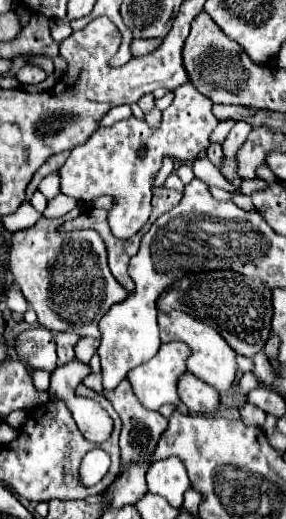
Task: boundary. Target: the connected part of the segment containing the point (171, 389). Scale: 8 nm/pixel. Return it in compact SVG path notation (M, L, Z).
M168 342L160 346L154 358L128 372L134 394L148 410L158 410L162 404L174 404L180 408L182 400L178 398L178 378L188 370L186 368L188 358L190 358L190 346L186 346L184 342Z

